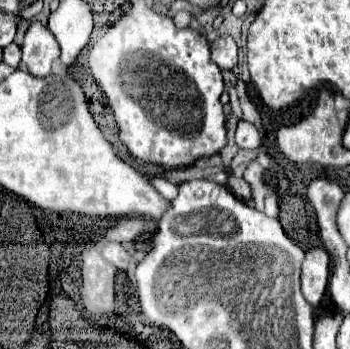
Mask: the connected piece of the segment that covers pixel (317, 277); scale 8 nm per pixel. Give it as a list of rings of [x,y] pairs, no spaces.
[[[322,246],[310,248],[302,262],[302,294],[312,306],[320,304],[328,286],[328,276],[330,276],[328,252]]]

